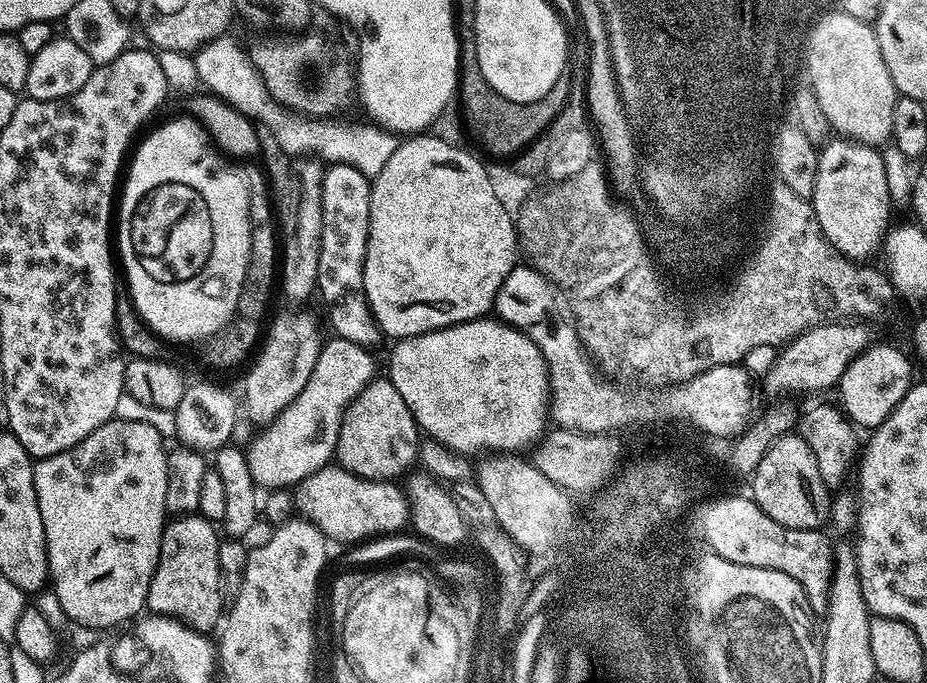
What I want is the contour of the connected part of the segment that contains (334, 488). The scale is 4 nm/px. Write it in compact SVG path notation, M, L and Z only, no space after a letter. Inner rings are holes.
M329 466L310 474L298 485L298 512L305 520L311 521L314 526L329 541L337 540L345 546L355 545L357 542L369 541L375 537L391 536L399 533L409 523L410 500L403 492L400 493L401 485L387 480L363 480L354 474L350 474L339 466Z

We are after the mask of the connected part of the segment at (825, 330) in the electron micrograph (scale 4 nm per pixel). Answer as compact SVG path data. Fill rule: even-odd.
M837 322L834 324L822 324L816 328L806 329L799 337L783 346L777 358L772 364L772 369L764 376L764 392L768 396L796 396L799 392L820 392L823 388L835 389L839 385L846 366L859 352L869 347L868 332L860 322Z

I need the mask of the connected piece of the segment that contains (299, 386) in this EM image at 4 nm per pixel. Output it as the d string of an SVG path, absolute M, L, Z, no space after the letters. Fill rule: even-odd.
M310 313L274 321L251 361L252 369L244 376L243 415L245 412L254 423L262 424L260 426L272 425L286 406L290 406L290 402L302 394L306 382L310 382L310 374L314 374L314 362L318 362L321 347L320 330Z

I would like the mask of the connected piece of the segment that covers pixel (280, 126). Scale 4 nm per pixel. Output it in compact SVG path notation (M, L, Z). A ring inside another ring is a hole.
M228 34L219 36L195 53L198 78L209 93L220 97L251 121L268 126L288 157L297 158L307 152L317 152L318 155L325 156L328 162L354 166L366 177L374 178L382 174L382 168L386 162L390 162L390 156L398 145L393 133L372 122L351 128L348 124L331 124L333 121L328 118L299 118L288 112L276 103L247 53L230 37Z

